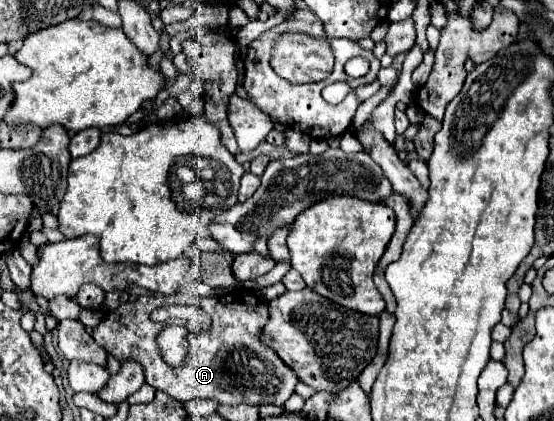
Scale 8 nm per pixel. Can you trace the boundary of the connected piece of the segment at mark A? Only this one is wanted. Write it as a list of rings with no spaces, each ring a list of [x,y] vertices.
[[[236,289],[220,297],[206,297],[204,311],[212,317],[212,325],[200,339],[188,333],[188,359],[180,369],[172,369],[162,359],[156,335],[162,331],[164,324],[150,319],[150,313],[164,305],[183,304],[179,294],[144,295],[132,303],[120,305],[114,313],[106,313],[104,321],[94,329],[94,339],[102,343],[118,361],[136,361],[144,367],[146,383],[154,389],[170,393],[178,401],[192,399],[212,399],[220,405],[284,405],[286,399],[294,393],[298,377],[274,349],[262,343],[262,329],[270,319],[268,303],[256,297],[248,289]]]

